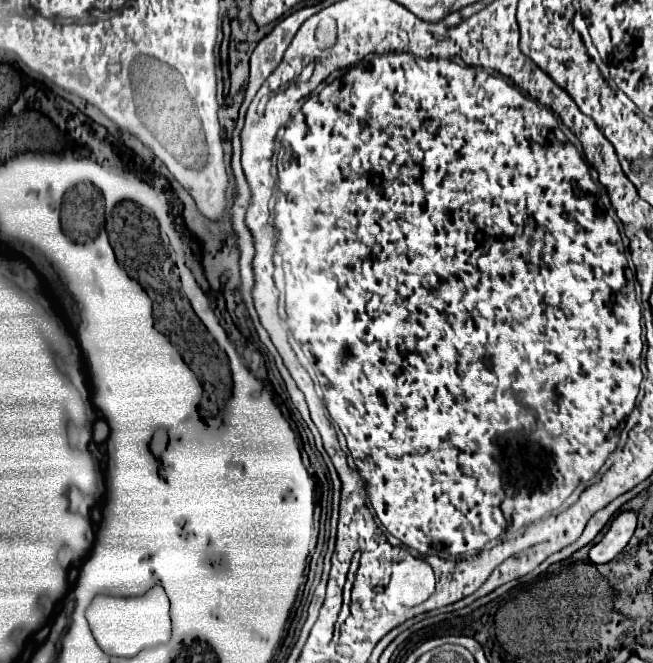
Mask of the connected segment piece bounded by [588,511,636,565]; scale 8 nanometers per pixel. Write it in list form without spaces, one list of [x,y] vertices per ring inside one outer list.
[[[624,511],[624,513],[620,513],[620,515],[612,521],[612,525],[610,525],[610,529],[606,531],[606,535],[602,537],[602,541],[596,543],[596,545],[590,549],[590,553],[588,553],[590,561],[592,561],[594,565],[604,565],[604,563],[612,561],[612,559],[628,545],[634,529],[636,529],[636,513],[634,513],[634,511]]]

